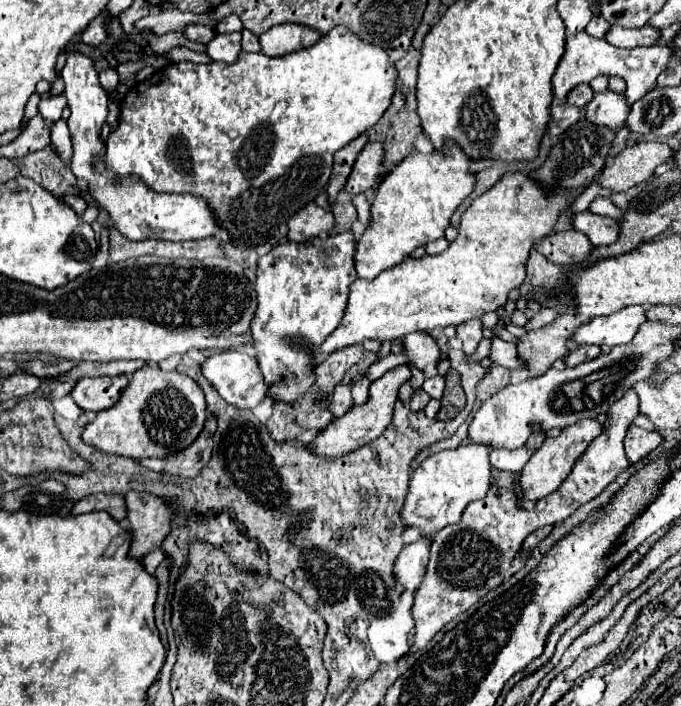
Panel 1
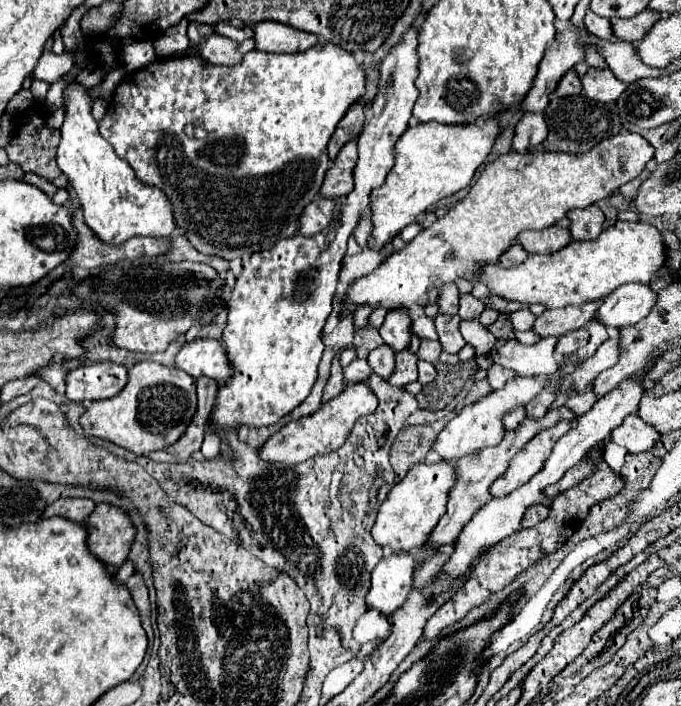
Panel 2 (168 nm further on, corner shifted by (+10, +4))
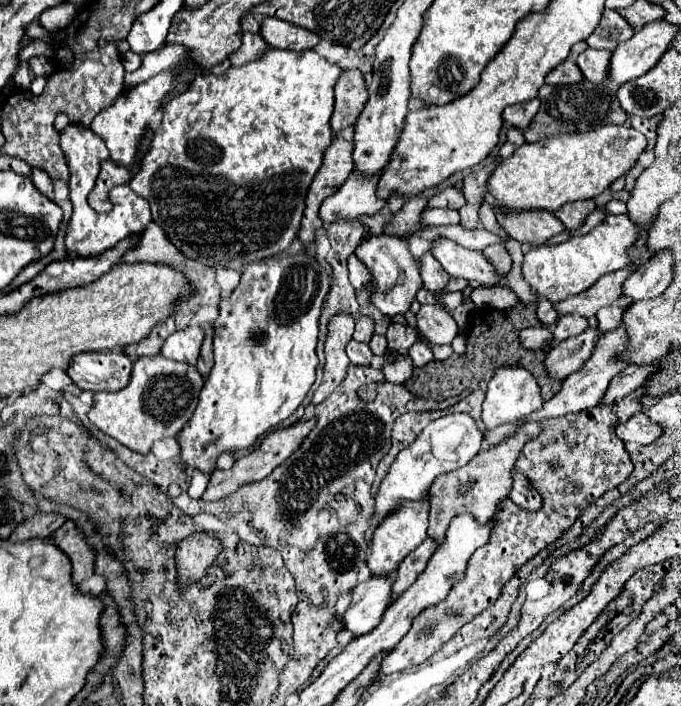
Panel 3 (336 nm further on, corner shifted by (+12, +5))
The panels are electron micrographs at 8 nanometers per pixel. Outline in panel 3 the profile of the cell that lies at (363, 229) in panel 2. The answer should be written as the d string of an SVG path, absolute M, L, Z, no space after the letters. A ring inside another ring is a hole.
M372 234L366 242L362 242L356 248L356 256L372 274L370 284L374 286L374 292L370 296L370 302L386 316L406 314L410 310L412 300L416 298L416 292L424 286L422 278L420 278L418 262L412 258L412 254L408 250L408 242L402 238L396 238L396 236Z

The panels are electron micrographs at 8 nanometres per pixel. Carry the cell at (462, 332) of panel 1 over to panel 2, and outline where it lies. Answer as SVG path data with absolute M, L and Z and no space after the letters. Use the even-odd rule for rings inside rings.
M444 285L440 299L438 299L440 315L456 315L458 313L458 301L460 301L458 287L456 285Z

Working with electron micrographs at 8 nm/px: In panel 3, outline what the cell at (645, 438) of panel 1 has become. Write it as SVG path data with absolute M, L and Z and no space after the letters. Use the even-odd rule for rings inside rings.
M638 412L628 422L616 426L616 436L624 442L636 442L640 446L646 446L662 436L662 428L656 426L656 422L652 422L644 412Z

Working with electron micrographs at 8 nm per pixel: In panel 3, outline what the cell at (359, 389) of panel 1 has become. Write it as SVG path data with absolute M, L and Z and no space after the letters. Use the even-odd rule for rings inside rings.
M350 340L348 346L346 346L346 354L350 358L352 364L356 366L368 366L370 364L370 358L374 356L368 348L366 342L356 342L356 340Z

